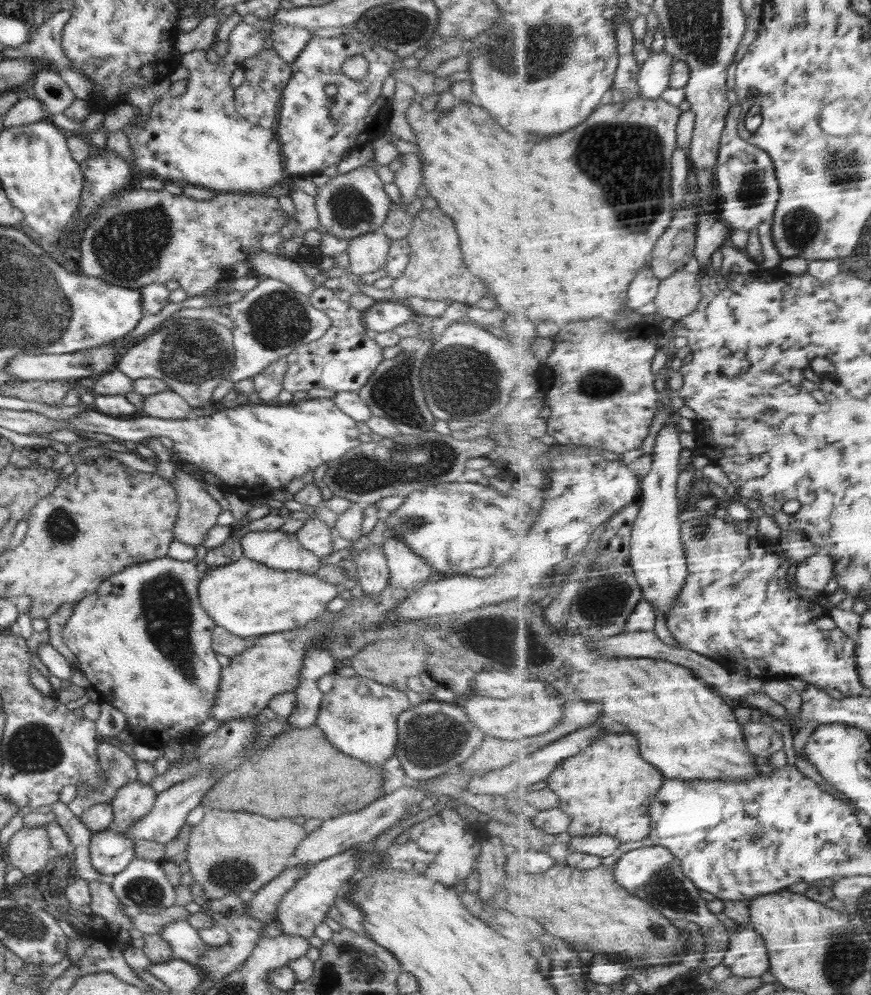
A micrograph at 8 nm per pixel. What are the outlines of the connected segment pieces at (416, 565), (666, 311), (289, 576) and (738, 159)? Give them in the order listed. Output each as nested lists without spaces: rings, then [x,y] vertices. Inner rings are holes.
[[[386,534],[382,545],[389,568],[389,584],[396,588],[415,588],[433,573],[433,568],[396,535]]]
[[[683,269],[661,282],[655,304],[660,315],[677,322],[689,317],[701,304],[703,296],[700,275]]]
[[[244,555],[230,564],[211,566],[198,585],[199,601],[210,618],[216,625],[241,637],[302,628],[317,620],[338,591],[316,574],[273,569]]]
[[[740,103],[735,104],[729,112],[715,184],[721,195],[719,213],[722,221],[727,222],[732,230],[754,230],[776,217],[782,189],[772,155],[762,147],[751,143],[749,139],[742,138],[740,131],[742,113],[743,106]]]

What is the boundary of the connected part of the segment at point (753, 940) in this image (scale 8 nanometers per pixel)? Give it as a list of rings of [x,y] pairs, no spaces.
[[[751,926],[736,931],[723,964],[732,968],[734,974],[746,978],[771,972],[770,950],[764,935]]]

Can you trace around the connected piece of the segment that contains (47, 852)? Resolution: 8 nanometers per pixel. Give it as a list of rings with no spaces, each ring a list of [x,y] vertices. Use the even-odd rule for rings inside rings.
[[[23,827],[15,832],[9,842],[8,860],[24,875],[41,874],[55,860],[45,827]]]

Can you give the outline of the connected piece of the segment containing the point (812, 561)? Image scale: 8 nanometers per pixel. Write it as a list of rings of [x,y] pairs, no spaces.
[[[819,551],[814,556],[799,563],[796,572],[796,580],[805,590],[815,589],[824,594],[830,580],[835,576],[835,558]]]

